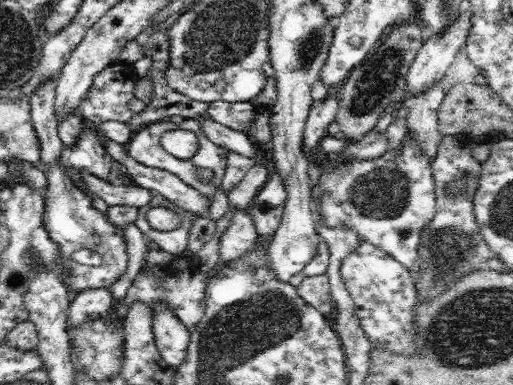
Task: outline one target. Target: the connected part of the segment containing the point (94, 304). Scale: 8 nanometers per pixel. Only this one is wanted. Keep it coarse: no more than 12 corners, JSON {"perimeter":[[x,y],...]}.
{"perimeter":[[107,288],[79,291],[70,302],[68,325],[112,312]]}

